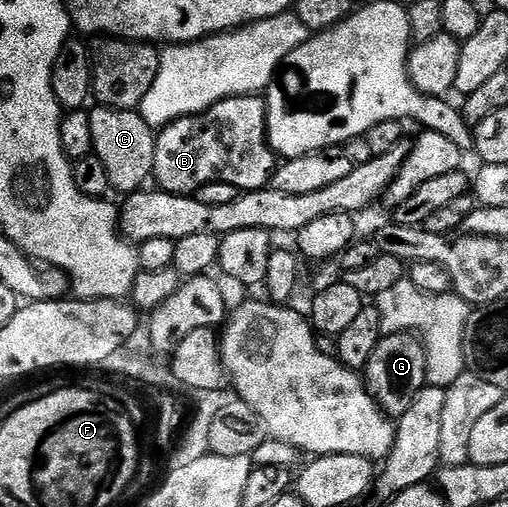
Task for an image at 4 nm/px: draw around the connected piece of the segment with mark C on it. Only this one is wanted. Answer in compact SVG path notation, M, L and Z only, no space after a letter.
M95 106L90 111L92 121L92 145L94 154L104 161L108 177L112 177L114 191L133 193L141 191L151 182L156 157L155 128L149 127L137 110L125 111L116 107Z

